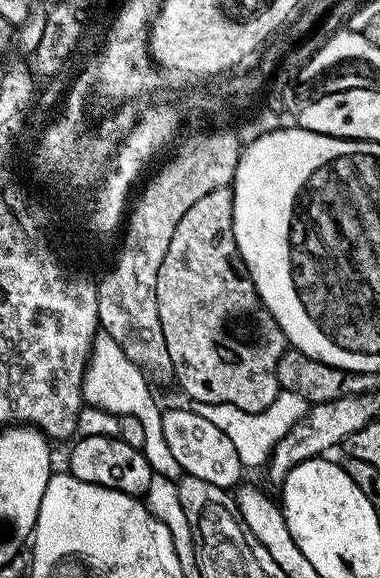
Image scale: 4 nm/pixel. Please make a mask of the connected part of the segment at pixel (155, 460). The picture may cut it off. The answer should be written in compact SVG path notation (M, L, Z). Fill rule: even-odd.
M99 332L94 339L94 346L90 352L90 358L84 371L82 380L82 400L87 406L100 408L106 412L114 413L118 418L131 417L140 423L144 430L144 447L142 453L148 459L150 469L153 473L164 475L168 479L177 482L183 476L180 463L172 455L172 450L168 448L168 442L164 439L164 423L162 422L163 406L158 406L158 401L154 398L154 393L150 390L151 382L142 368L112 339L112 335ZM147 381L147 382L146 382Z

